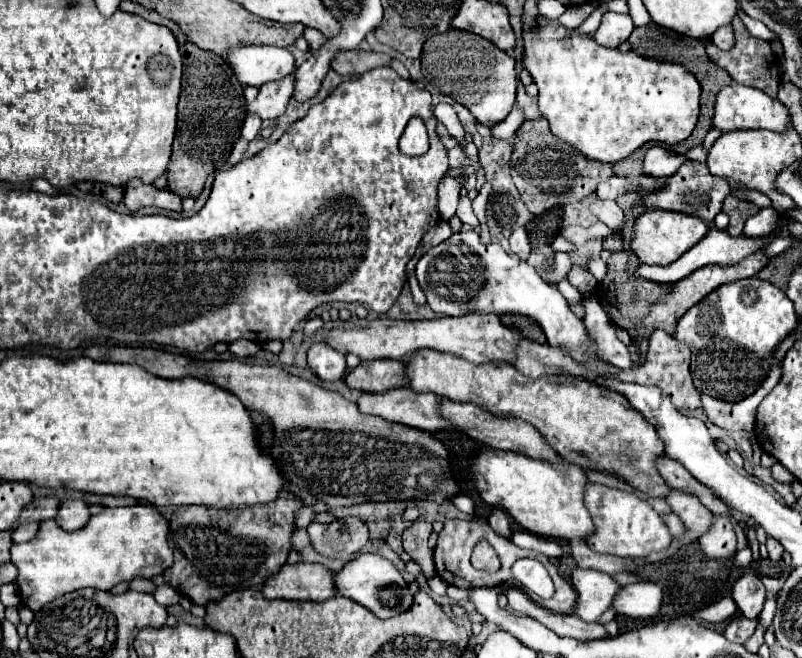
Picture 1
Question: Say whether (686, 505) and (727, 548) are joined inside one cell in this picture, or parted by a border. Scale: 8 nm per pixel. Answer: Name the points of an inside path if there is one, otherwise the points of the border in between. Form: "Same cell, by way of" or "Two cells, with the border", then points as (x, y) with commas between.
Two cells, with the border (698, 542), (699, 538), (701, 538), (703, 534), (706, 534), (713, 527), (715, 515)

